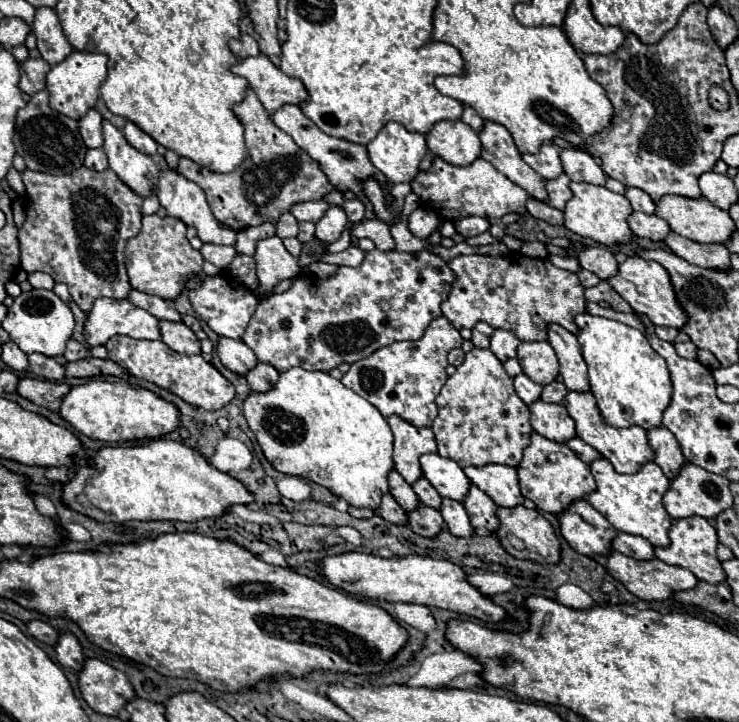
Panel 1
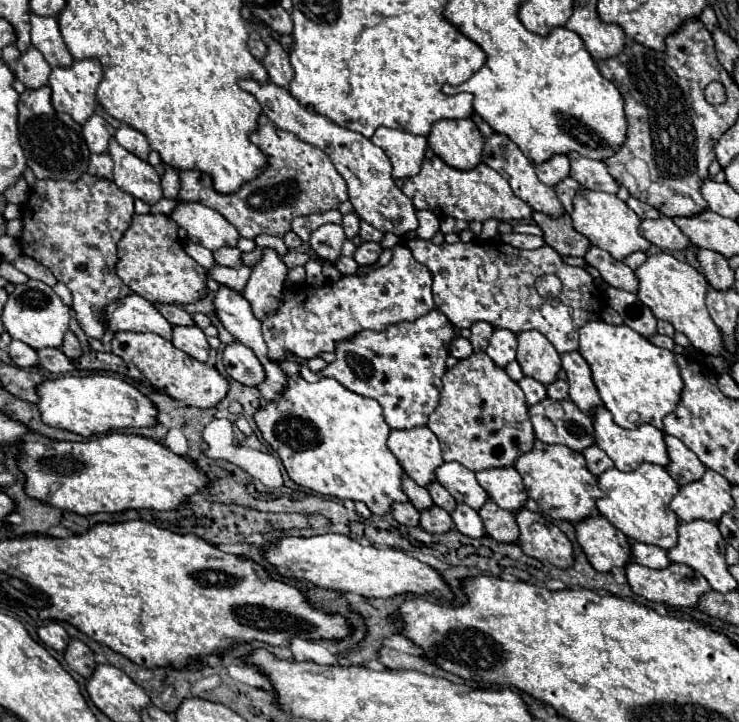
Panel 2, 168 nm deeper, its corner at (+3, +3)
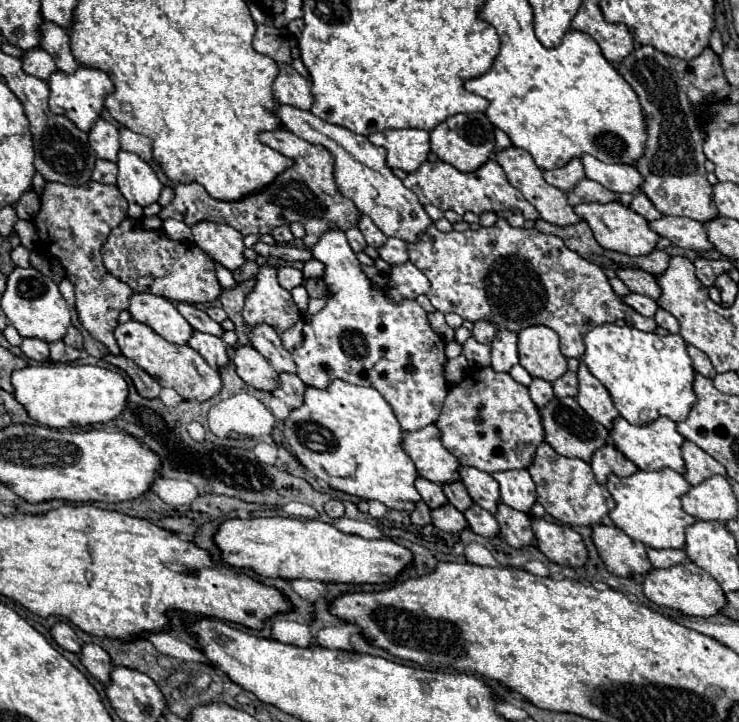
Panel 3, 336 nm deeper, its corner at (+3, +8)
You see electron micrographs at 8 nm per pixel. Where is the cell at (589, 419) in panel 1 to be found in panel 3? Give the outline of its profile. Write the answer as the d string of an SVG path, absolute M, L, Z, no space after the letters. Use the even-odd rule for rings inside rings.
M659 416L657 420L645 424L645 426L633 426L625 418L615 418L609 434L609 442L627 458L631 460L639 470L659 470L659 468L671 468L679 474L685 472L685 464L681 458L681 444L683 436L677 432L675 422L667 420L665 416Z

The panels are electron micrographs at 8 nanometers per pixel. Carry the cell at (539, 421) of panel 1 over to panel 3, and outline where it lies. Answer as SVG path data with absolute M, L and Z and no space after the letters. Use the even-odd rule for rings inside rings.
M553 398L539 412L541 412L543 428L545 428L545 442L561 456L581 458L585 462L591 462L593 452L607 444L607 436L609 436L607 428L595 422L591 416L587 416L587 412L577 404L575 398Z

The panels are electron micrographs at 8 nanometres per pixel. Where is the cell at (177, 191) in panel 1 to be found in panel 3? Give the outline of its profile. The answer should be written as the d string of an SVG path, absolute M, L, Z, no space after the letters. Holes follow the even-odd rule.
M201 220L191 226L195 244L227 270L237 270L245 264L243 236L229 224Z

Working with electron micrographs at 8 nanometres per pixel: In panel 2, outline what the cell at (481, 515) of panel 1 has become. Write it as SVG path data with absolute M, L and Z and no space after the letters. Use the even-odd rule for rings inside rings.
M487 501L481 509L479 515L485 523L485 531L489 537L493 537L499 543L515 543L519 539L519 527L513 517L513 513L501 509L495 501Z

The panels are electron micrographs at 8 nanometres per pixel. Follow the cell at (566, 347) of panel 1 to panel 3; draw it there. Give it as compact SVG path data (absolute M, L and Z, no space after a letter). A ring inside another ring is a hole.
M581 362L579 370L577 370L577 378L579 378L579 394L577 394L577 402L579 406L597 422L601 422L607 430L611 428L611 420L615 416L619 416L617 408L611 402L611 396L607 392L607 388L589 372L589 368Z

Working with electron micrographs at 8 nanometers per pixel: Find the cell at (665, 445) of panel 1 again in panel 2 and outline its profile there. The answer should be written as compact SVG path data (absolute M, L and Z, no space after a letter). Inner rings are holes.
M667 435L665 443L667 443L669 459L671 459L671 465L667 467L667 473L679 485L687 485L691 481L699 481L703 477L707 467L695 457L695 453L691 449L687 449L677 437Z

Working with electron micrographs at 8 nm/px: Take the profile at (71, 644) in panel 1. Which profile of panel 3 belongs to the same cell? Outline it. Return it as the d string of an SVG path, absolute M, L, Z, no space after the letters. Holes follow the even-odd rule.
M83 644L79 656L81 656L81 664L89 670L91 676L99 678L99 682L103 682L103 684L109 682L109 672L111 672L113 664L111 664L111 658L107 656L107 652L101 646Z

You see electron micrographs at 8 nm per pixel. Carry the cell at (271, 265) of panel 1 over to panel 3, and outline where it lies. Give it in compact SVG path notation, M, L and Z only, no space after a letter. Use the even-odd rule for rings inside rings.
M263 264L255 278L255 286L245 298L243 318L247 326L269 324L277 330L287 330L301 320L291 292L285 290L277 280L277 268Z

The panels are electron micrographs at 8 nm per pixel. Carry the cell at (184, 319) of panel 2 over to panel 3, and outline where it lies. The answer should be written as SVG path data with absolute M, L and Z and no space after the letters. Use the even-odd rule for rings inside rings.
M179 302L175 304L175 308L179 310L179 314L199 332L207 332L207 334L213 334L213 336L221 336L223 334L223 328L211 320L203 310L195 308L193 304L185 304L185 302Z

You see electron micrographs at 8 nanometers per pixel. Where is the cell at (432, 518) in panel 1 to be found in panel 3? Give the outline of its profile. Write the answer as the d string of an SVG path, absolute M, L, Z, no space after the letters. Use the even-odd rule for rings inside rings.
M445 504L441 508L431 510L431 524L437 526L443 532L461 532L467 528L465 516L451 504Z

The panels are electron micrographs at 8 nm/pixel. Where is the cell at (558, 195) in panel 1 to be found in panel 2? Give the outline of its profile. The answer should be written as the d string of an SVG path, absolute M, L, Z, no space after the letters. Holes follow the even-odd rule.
M571 177L563 179L563 181L555 187L555 193L557 193L557 197L559 197L559 201L563 203L563 207L565 207L567 213L571 213L571 209L573 209L573 197L575 197L575 193L577 193L579 189L581 189L581 183L577 183L577 181L571 179Z

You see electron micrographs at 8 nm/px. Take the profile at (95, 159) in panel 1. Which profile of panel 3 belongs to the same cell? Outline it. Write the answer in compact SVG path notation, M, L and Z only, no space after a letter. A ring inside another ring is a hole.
M97 158L91 178L93 178L95 182L101 182L101 184L115 184L115 178L117 178L117 164L115 164L115 162L109 162L109 160Z

